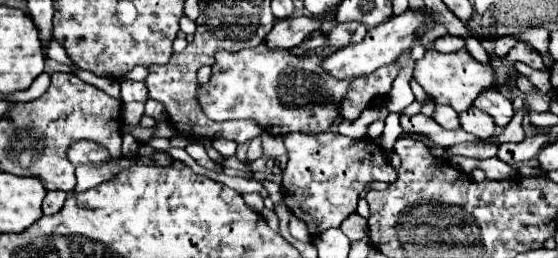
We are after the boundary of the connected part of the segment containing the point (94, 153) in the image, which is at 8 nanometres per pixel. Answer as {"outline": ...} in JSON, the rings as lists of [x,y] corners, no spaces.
{"outline":[[[91,140],[73,142],[67,148],[67,158],[73,166],[105,166],[113,162],[111,154],[105,152],[105,146]]]}

